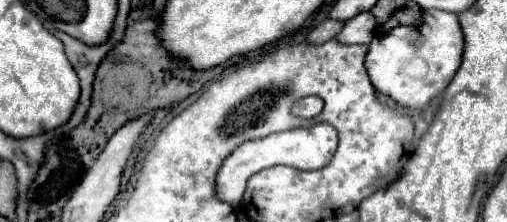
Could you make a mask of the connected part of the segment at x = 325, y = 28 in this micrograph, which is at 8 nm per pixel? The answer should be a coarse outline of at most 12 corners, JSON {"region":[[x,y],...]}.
{"region":[[324,20],[308,36],[308,44],[332,40],[344,22]]}

